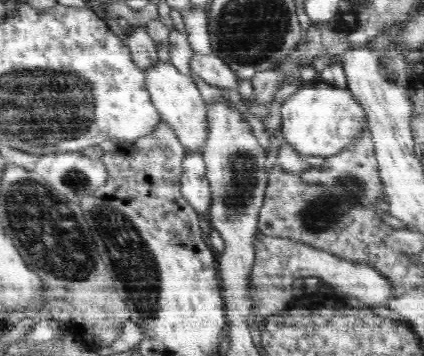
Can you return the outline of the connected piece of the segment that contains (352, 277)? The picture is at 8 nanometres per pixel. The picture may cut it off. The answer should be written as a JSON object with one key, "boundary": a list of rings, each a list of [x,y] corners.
{"boundary":[[[259,231],[254,236],[253,249],[255,259],[250,275],[250,281],[254,286],[252,304],[256,317],[267,318],[268,315],[275,315],[277,311],[285,309],[285,305],[291,302],[292,283],[299,277],[316,277],[326,282],[338,293],[347,297],[355,297],[369,305],[381,305],[387,299],[393,297],[392,283],[387,276],[381,275],[372,264],[353,263],[349,259],[341,259],[332,252],[323,248],[313,247],[311,244],[300,243],[300,240],[285,239],[284,236],[263,235]]]}

